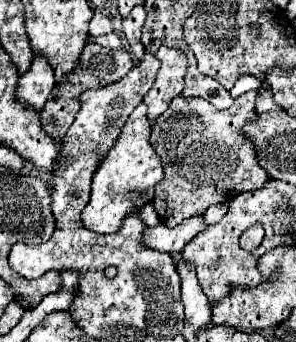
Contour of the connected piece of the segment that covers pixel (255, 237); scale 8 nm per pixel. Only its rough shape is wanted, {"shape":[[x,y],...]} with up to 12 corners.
{"shape":[[256,223],[240,237],[242,250],[252,252],[264,238],[264,226]]}

